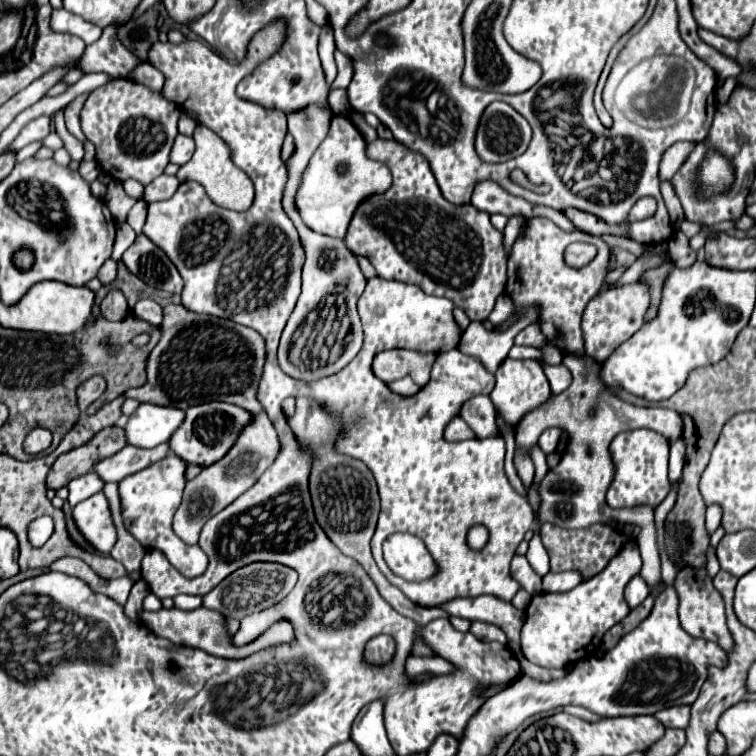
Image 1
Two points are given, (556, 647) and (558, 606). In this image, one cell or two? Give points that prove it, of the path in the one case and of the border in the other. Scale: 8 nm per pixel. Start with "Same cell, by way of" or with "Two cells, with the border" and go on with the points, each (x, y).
Same cell, by way of (561, 632)

